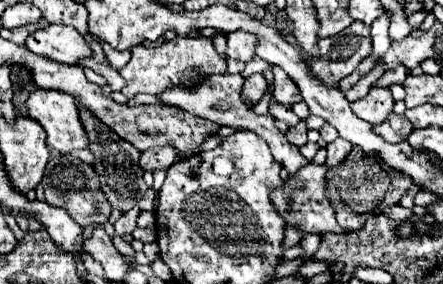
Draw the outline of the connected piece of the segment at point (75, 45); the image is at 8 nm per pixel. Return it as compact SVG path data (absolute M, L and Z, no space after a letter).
M50 25L32 33L26 39L26 49L66 65L78 65L82 59L92 57L92 49L86 39L68 25Z

